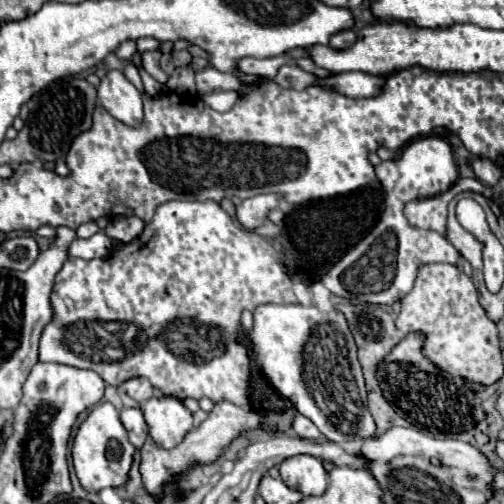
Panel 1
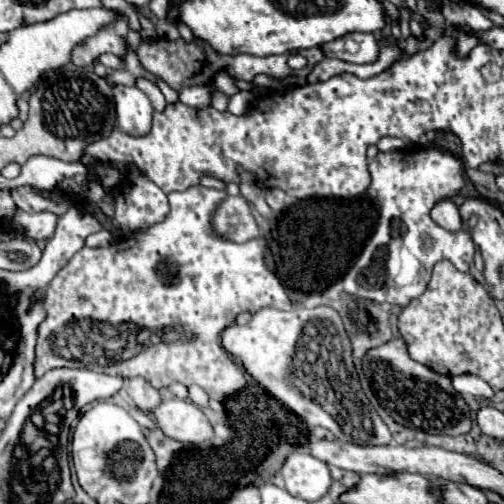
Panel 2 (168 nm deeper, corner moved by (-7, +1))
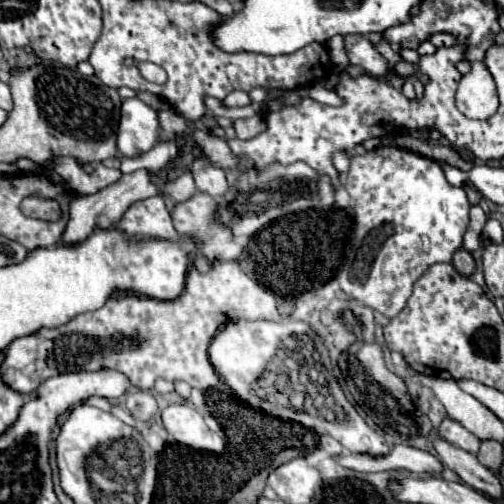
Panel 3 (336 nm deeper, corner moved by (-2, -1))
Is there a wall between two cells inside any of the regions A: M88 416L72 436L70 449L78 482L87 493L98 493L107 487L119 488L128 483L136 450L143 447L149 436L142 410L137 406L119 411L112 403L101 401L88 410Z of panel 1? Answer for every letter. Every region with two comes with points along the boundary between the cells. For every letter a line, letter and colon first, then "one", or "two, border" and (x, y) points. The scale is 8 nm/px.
A: two, border (120, 411), (119, 419), (128, 439), (137, 448)

